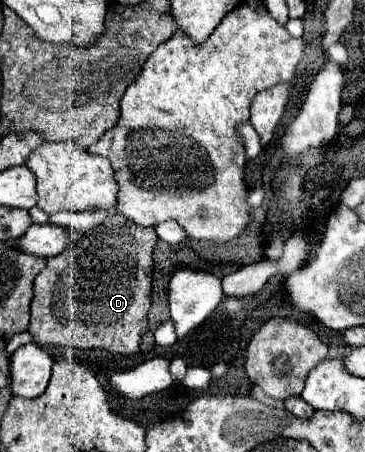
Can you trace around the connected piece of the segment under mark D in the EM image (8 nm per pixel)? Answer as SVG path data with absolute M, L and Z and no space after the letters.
M110 214L106 218L106 222L102 222L96 228L92 228L88 234L82 236L82 240L74 242L72 246L68 246L66 252L48 258L46 268L34 280L34 298L32 298L32 304L30 304L32 320L30 320L28 332L34 334L36 344L38 346L46 346L46 344L52 344L52 346L74 346L74 348L84 348L84 350L96 348L96 350L108 350L112 354L136 354L140 350L140 338L142 338L142 334L148 328L146 314L148 314L148 308L150 308L150 284L152 284L152 264L154 264L152 262L152 248L154 248L156 242L158 242L158 236L154 232L154 226L150 226L150 228L134 226L134 222L130 222L126 216Z

